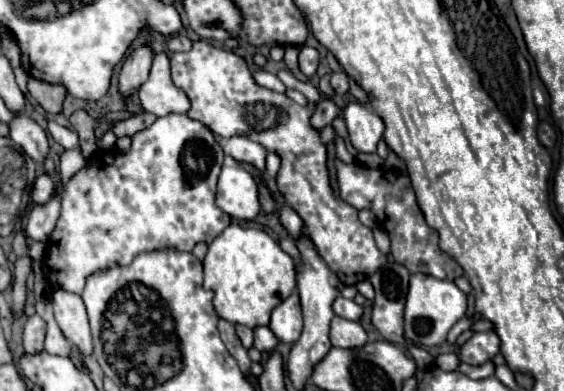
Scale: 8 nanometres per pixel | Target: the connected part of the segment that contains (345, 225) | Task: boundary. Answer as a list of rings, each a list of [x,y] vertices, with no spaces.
[[[196,40],[192,44],[192,50],[172,56],[172,82],[178,88],[182,88],[192,102],[188,116],[202,122],[204,126],[208,126],[216,136],[232,138],[236,134],[240,134],[240,136],[246,134],[250,140],[262,144],[266,148],[266,152],[276,152],[280,156],[280,170],[276,176],[278,190],[280,190],[282,198],[286,200],[286,204],[290,208],[294,208],[298,212],[298,216],[304,220],[302,234],[314,244],[314,248],[324,258],[328,268],[344,284],[358,284],[360,280],[366,280],[372,272],[376,272],[386,262],[386,256],[378,250],[378,246],[374,242],[372,230],[366,228],[358,220],[358,210],[342,200],[336,200],[332,194],[328,170],[326,170],[326,148],[320,142],[318,132],[308,122],[314,112],[314,104],[308,104],[306,108],[302,108],[286,94],[278,94],[274,90],[258,86],[242,56],[238,56],[230,50],[216,48],[216,46],[208,44],[206,40]]]

